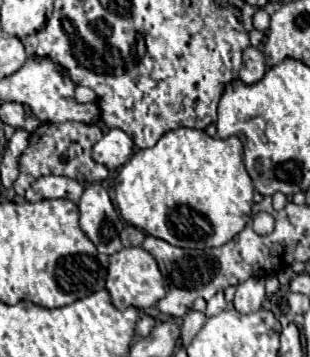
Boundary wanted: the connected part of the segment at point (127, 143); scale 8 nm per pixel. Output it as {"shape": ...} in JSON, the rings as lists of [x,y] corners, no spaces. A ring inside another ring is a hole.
{"shape":[[[114,128],[108,130],[100,142],[96,142],[96,146],[92,148],[92,158],[98,164],[106,166],[108,170],[116,170],[132,156],[132,152],[134,152],[132,138],[126,132]]]}

